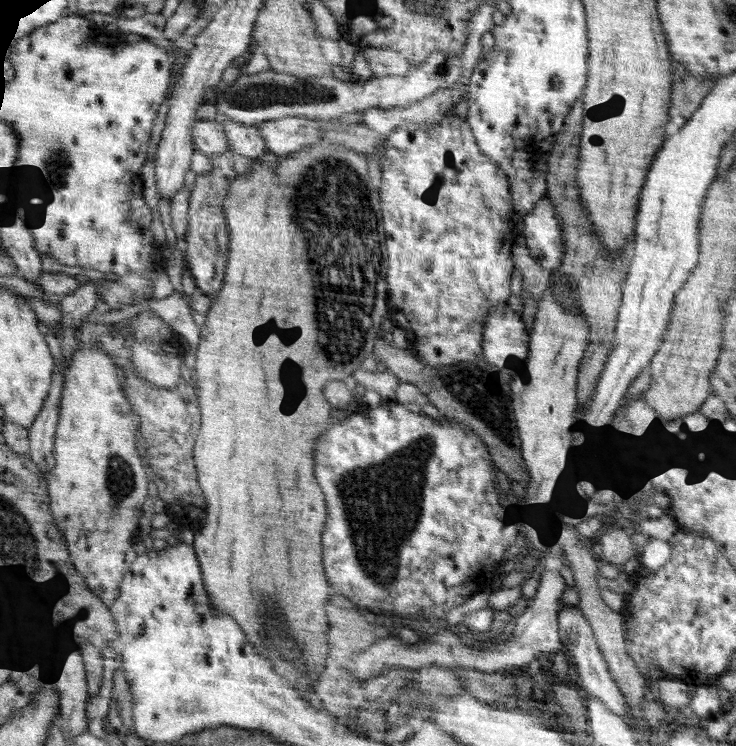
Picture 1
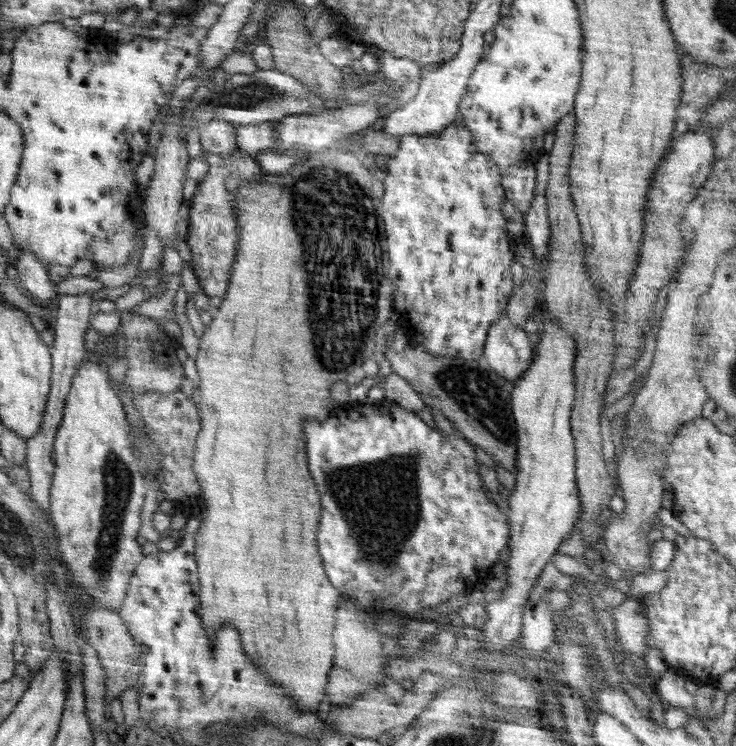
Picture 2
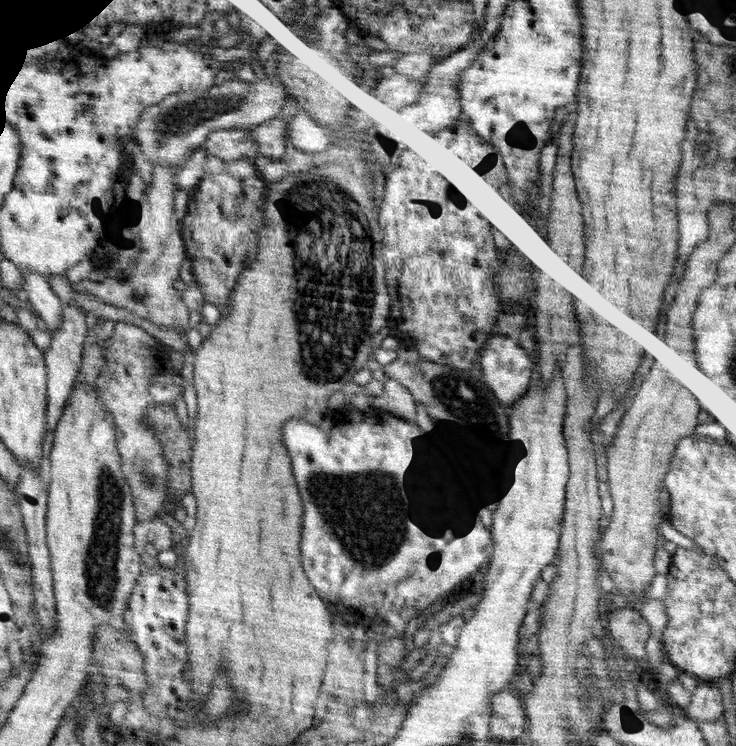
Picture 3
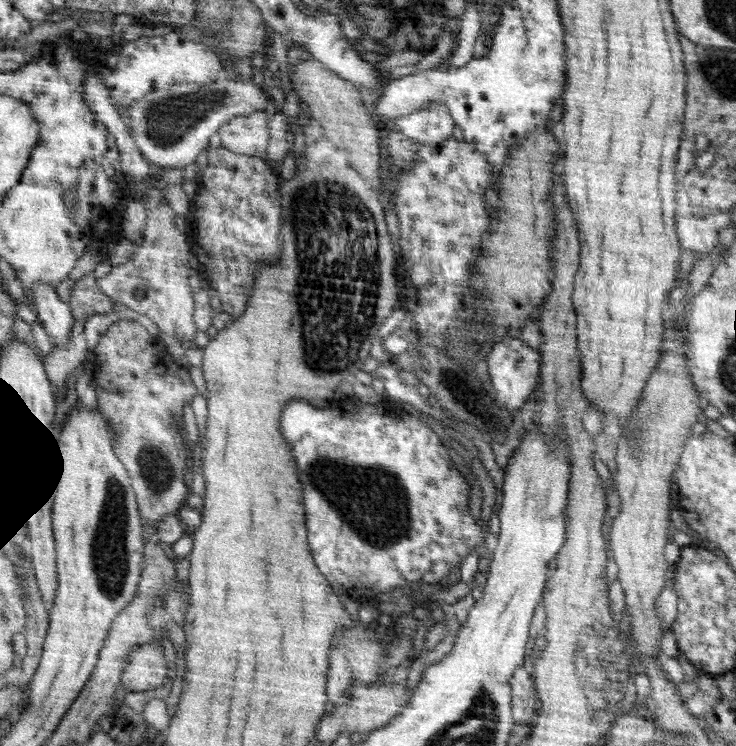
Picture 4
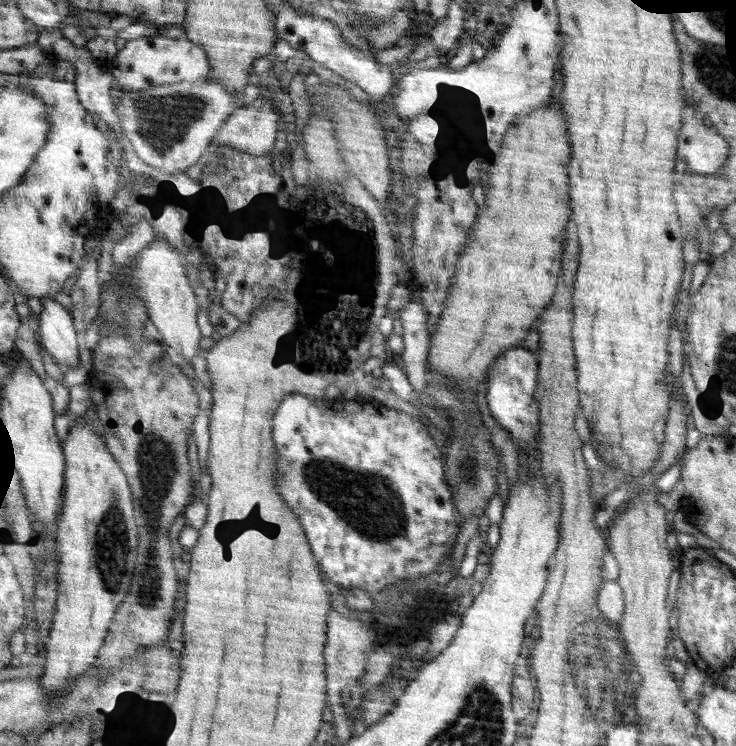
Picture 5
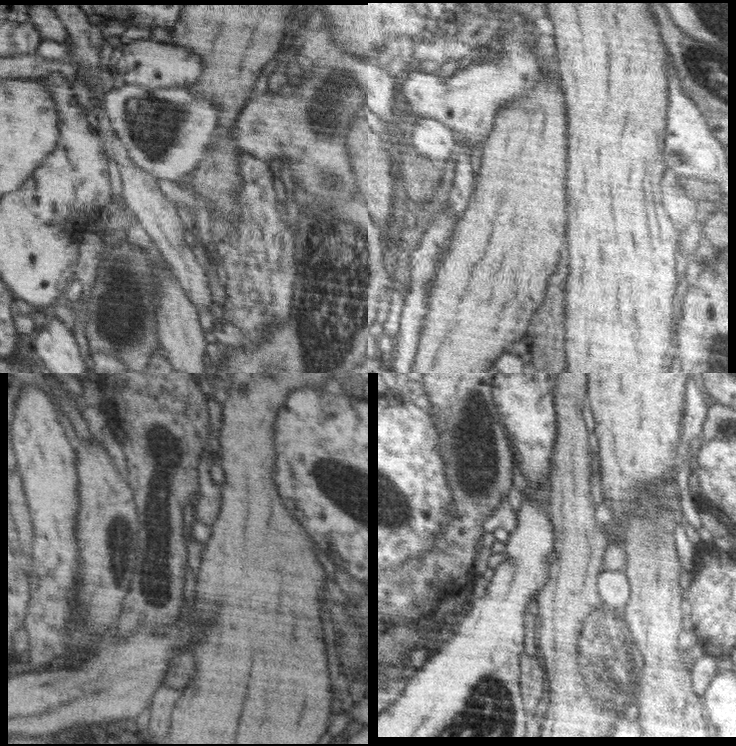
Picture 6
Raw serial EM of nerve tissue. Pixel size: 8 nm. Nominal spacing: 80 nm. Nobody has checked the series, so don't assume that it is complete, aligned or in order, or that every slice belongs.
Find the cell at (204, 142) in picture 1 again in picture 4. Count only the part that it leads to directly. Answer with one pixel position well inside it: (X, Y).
(249, 135)

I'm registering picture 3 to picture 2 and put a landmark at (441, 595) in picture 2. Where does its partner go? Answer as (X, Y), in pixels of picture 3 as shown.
(427, 613)

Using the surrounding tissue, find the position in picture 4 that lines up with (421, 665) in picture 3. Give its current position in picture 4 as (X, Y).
(438, 645)

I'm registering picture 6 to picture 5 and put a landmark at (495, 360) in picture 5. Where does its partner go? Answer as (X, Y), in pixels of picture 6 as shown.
(486, 363)

